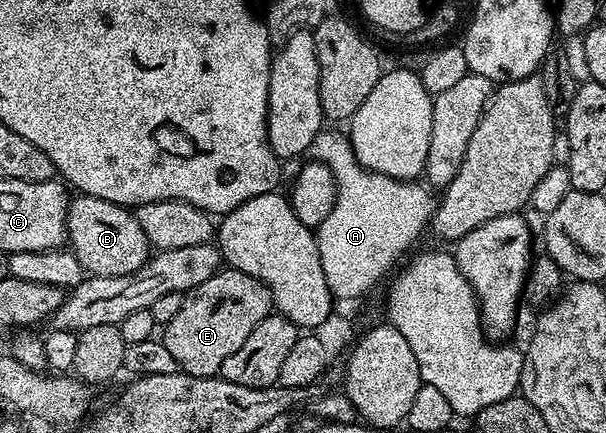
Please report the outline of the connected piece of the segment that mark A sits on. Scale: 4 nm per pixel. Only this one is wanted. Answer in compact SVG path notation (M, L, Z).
M330 128L320 130L309 154L314 161L327 166L335 177L335 203L317 227L325 280L335 298L362 299L366 290L373 289L396 269L395 261L422 236L423 230L425 234L435 212L436 199L431 199L432 191L418 181L402 182L366 170L357 160L346 133L338 134Z

